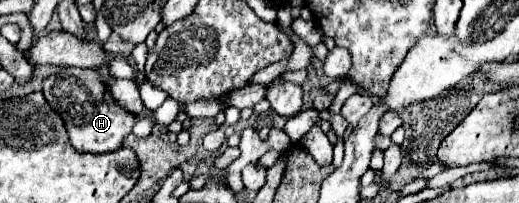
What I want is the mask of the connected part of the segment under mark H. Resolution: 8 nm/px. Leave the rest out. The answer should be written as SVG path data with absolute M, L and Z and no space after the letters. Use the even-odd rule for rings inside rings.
M60 68L56 74L44 78L42 92L48 104L62 116L70 142L78 152L102 154L118 150L138 120L132 112L126 112L116 104L96 70Z

